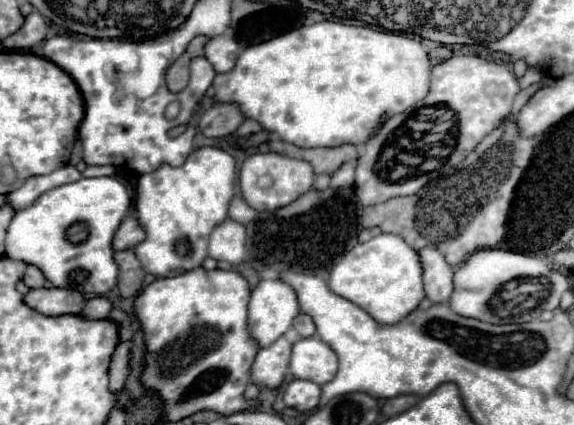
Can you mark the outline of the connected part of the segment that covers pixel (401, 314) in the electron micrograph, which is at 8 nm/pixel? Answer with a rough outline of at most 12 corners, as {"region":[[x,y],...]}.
{"region":[[395,234],[345,252],[329,288],[381,324],[425,298],[417,250]]}

